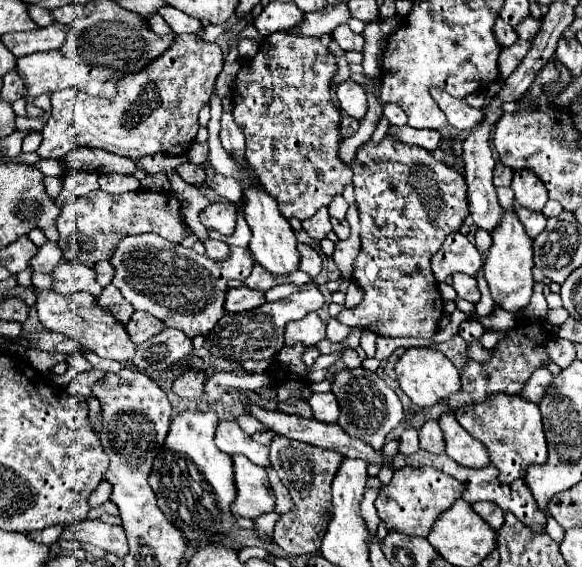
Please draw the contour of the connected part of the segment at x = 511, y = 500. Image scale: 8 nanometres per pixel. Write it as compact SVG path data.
M418 450L410 458L406 458L402 454L396 454L394 460L392 460L394 470L398 470L402 466L408 466L408 464L410 466L432 466L432 468L438 468L438 470L450 474L452 478L460 480L466 486L462 498L468 500L468 502L488 500L488 502L494 502L496 506L500 506L504 512L512 512L516 518L520 518L522 522L526 522L536 532L542 532L546 528L546 516L542 514L542 510L538 510L538 506L534 502L534 496L530 494L530 488L526 486L526 482L522 478L518 478L518 480L514 480L510 484L504 484L504 482L498 480L498 470L494 470L494 466L486 466L486 468L466 468L466 466L460 466L458 462L450 460L448 456L436 456L436 454L430 454L426 450Z

